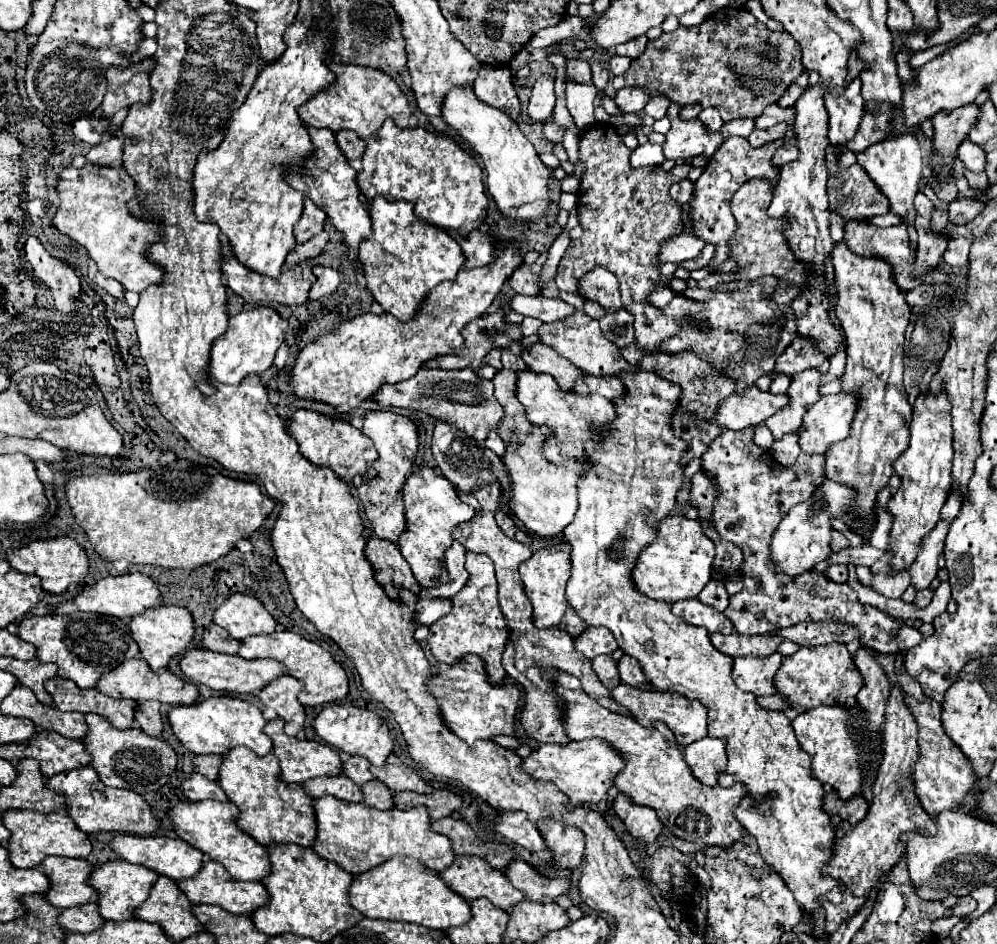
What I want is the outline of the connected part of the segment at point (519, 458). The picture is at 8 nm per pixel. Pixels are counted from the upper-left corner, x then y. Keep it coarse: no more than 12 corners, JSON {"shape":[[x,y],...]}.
{"shape":[[533,427],[503,463],[511,511],[539,537],[559,537],[577,513],[585,465],[543,461]]}

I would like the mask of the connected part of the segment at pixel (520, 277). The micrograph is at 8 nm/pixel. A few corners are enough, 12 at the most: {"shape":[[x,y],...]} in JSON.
{"shape":[[521,265],[509,277],[519,295],[539,295],[539,271]]}

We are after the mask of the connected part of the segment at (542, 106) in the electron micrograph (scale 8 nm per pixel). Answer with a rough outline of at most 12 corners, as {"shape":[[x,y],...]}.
{"shape":[[541,75],[529,99],[531,121],[545,121],[555,107],[555,77]]}

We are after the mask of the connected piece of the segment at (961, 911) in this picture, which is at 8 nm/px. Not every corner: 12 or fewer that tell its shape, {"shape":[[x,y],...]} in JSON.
{"shape":[[965,895],[953,907],[953,915],[967,917],[977,909],[977,901]]}

